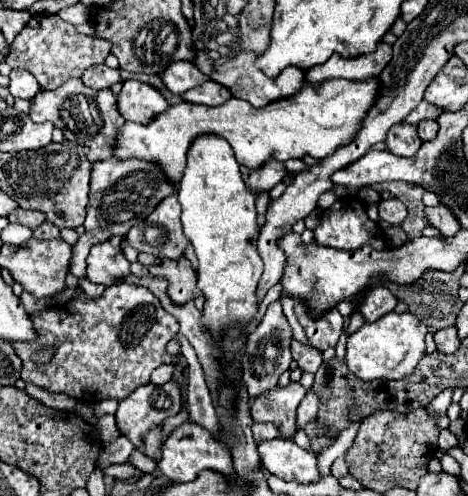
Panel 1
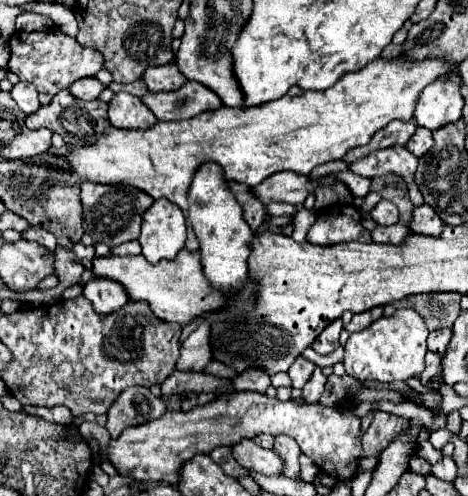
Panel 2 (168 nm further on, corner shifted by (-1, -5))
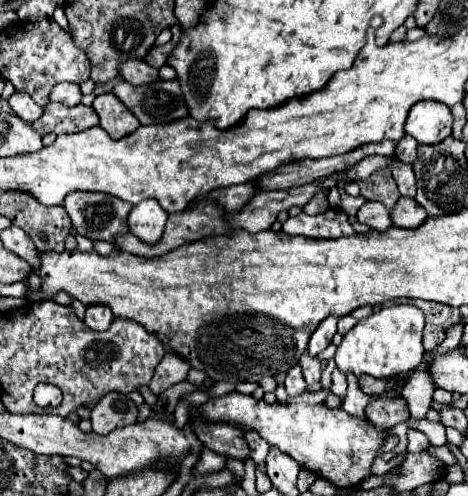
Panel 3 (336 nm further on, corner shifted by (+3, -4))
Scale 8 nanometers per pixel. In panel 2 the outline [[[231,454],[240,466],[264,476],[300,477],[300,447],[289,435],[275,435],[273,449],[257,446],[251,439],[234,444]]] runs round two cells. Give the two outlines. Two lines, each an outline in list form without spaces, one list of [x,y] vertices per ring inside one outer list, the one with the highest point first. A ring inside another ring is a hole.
[[[275,435],[274,436],[274,451],[284,460],[285,469],[283,471],[284,477],[298,478],[300,477],[299,458],[300,447],[295,438],[289,435]]]
[[[245,439],[234,444],[231,454],[240,466],[251,472],[258,472],[264,476],[282,476],[285,469],[284,460],[274,449],[257,446],[251,439]]]

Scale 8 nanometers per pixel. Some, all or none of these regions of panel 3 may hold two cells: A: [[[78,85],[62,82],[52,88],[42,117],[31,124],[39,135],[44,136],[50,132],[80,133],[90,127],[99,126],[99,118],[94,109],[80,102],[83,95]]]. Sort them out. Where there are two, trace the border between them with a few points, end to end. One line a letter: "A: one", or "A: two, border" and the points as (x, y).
A: two, border (49, 102), (57, 101), (68, 106), (80, 103)

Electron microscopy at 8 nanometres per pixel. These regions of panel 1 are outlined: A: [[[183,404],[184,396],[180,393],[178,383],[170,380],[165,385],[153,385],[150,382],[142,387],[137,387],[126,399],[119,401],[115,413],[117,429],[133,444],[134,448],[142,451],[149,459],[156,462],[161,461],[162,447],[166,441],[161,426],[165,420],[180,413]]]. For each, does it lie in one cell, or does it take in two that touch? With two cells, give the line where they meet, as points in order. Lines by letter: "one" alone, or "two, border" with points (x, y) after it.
A: two, border (161, 425), (154, 425), (143, 436), (142, 450)

